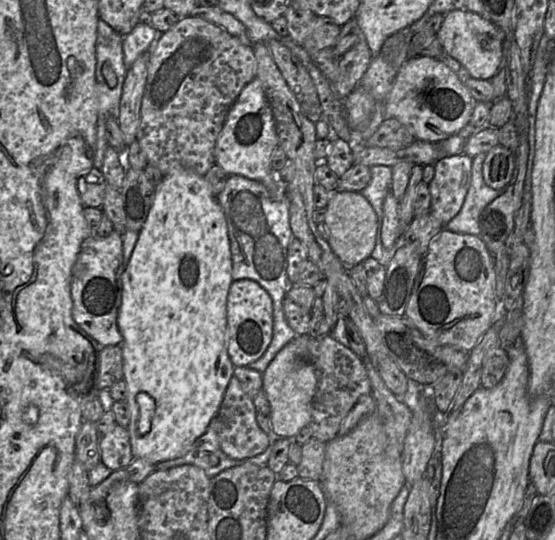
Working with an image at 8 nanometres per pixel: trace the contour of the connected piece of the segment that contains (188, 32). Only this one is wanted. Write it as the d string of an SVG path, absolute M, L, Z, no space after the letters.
M187 16L181 17L170 30L161 34L148 51L148 75L136 140L145 152L148 164L157 167L163 175L176 168L187 168L205 175L216 163L215 143L228 111L242 89L256 77L254 49L205 19Z

